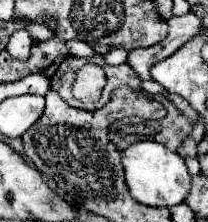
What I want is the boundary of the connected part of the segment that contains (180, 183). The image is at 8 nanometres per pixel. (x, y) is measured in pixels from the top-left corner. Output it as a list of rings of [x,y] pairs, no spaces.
[[[140,140],[122,150],[122,166],[130,196],[140,204],[174,206],[184,202],[186,194],[190,192],[190,174],[184,164],[184,158],[154,140]]]

